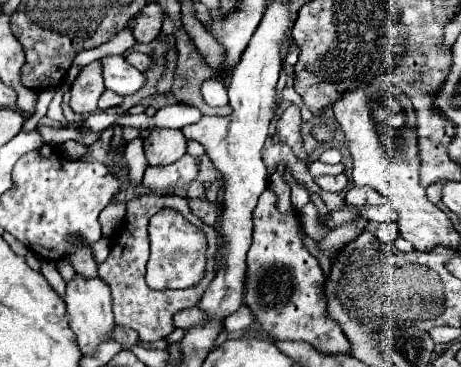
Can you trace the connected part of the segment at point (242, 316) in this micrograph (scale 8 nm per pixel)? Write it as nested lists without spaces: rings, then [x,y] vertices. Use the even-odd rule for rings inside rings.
[[[242,305],[242,309],[240,311],[236,311],[236,315],[230,315],[224,323],[224,329],[228,331],[228,333],[236,333],[236,331],[244,331],[244,329],[248,329],[248,325],[254,321],[254,315],[250,313],[250,309],[246,307],[246,305]]]

